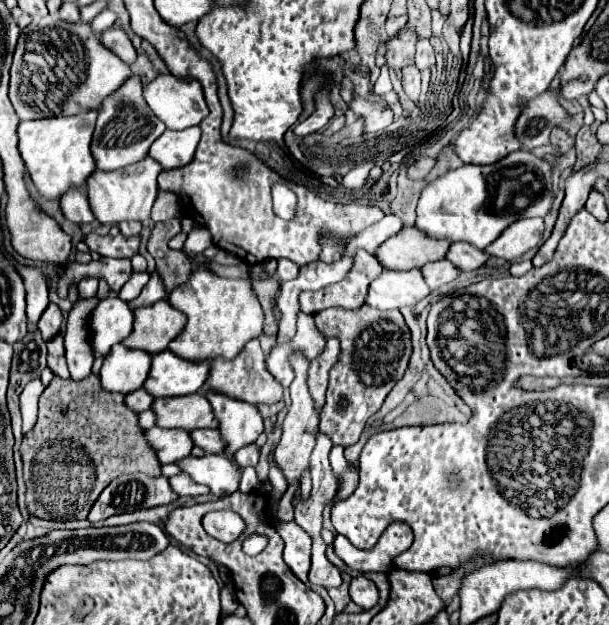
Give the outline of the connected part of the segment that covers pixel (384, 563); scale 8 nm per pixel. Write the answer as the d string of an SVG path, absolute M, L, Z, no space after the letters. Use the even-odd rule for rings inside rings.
M394 522L385 530L381 540L371 550L355 548L345 536L335 536L333 548L337 556L353 570L361 572L389 572L393 560L403 552L403 547L410 547L413 532L404 522Z

